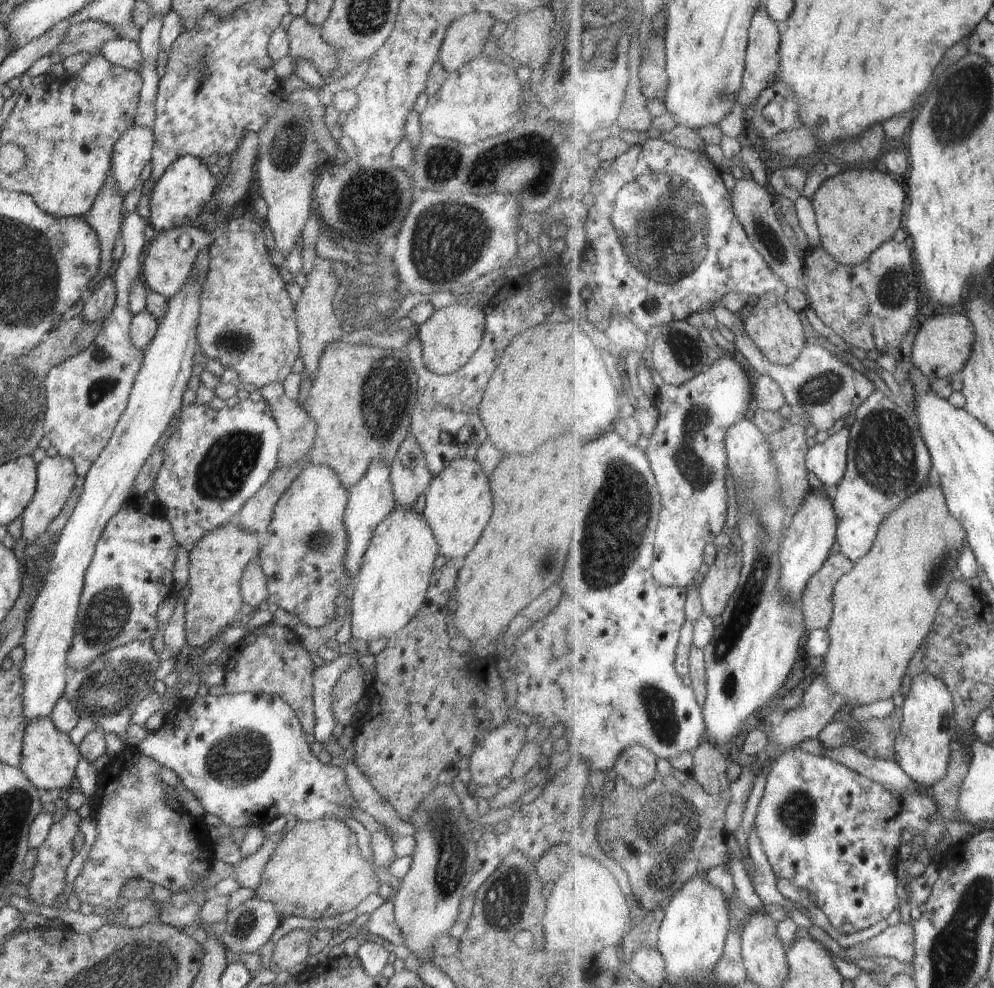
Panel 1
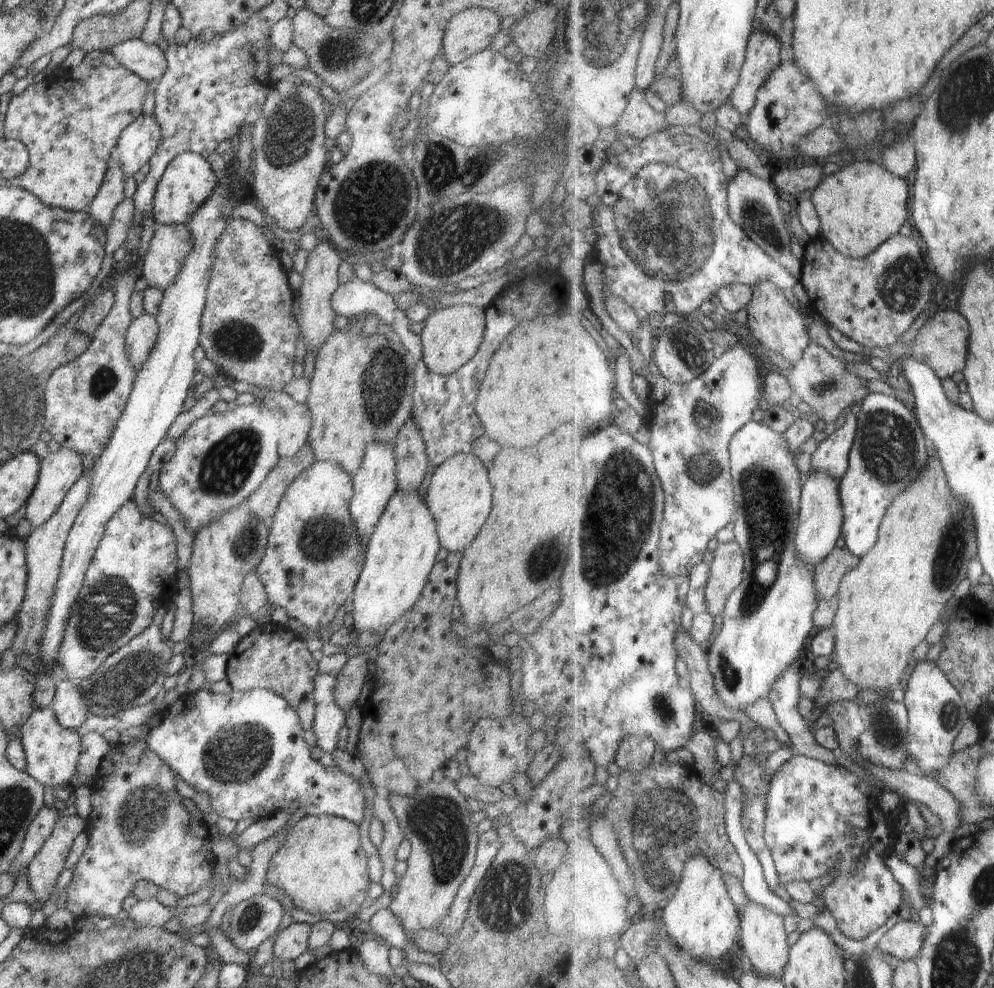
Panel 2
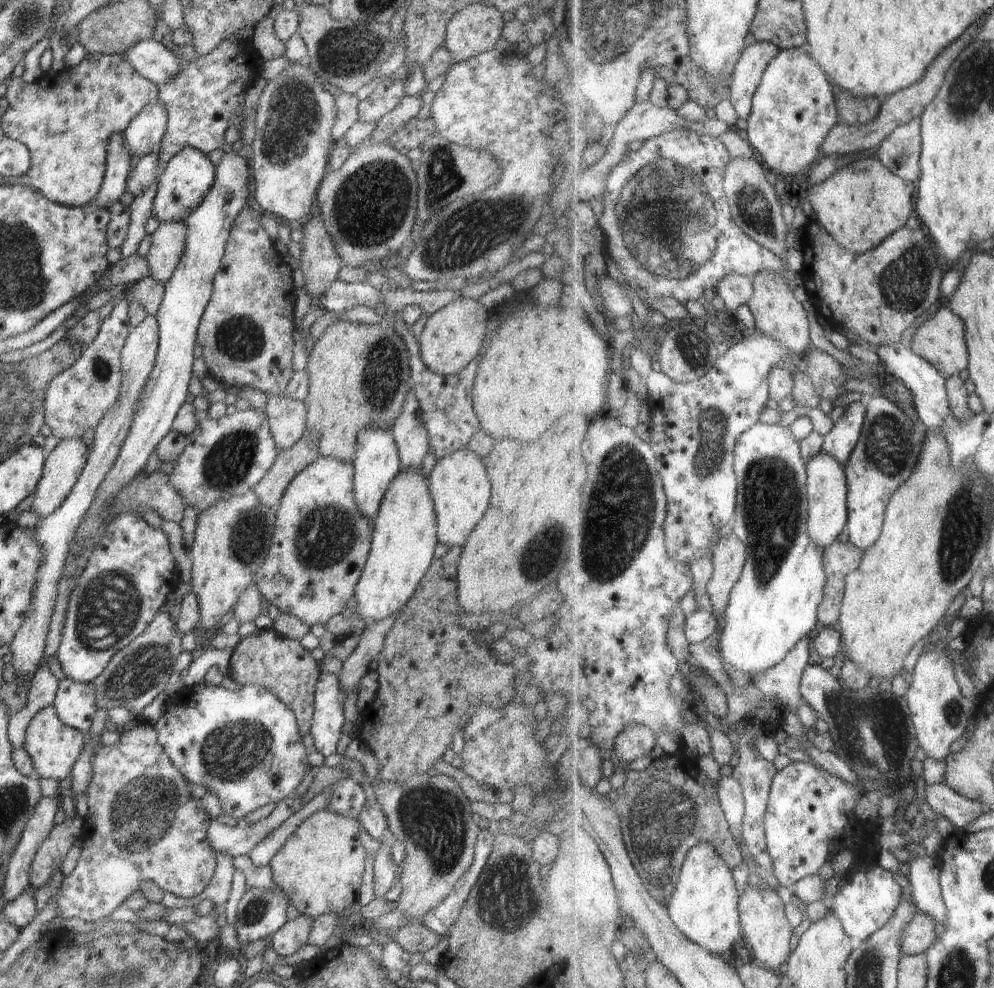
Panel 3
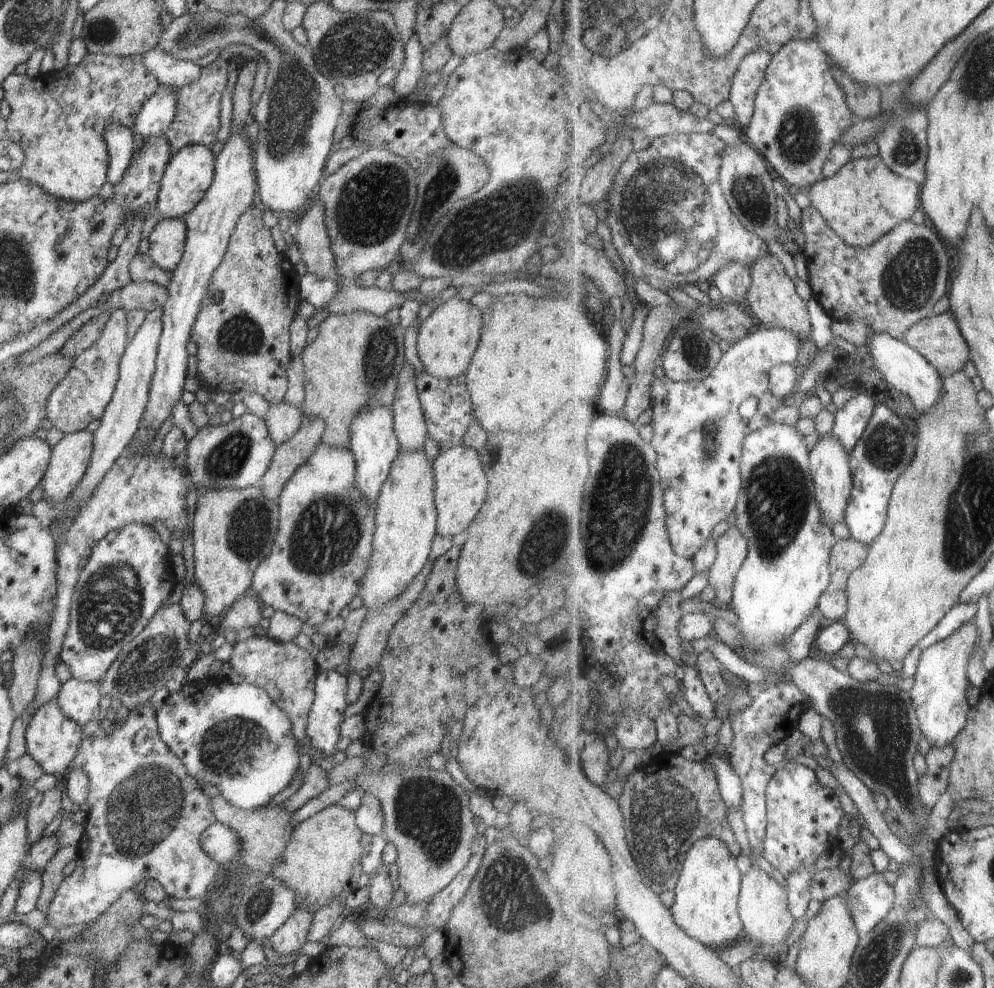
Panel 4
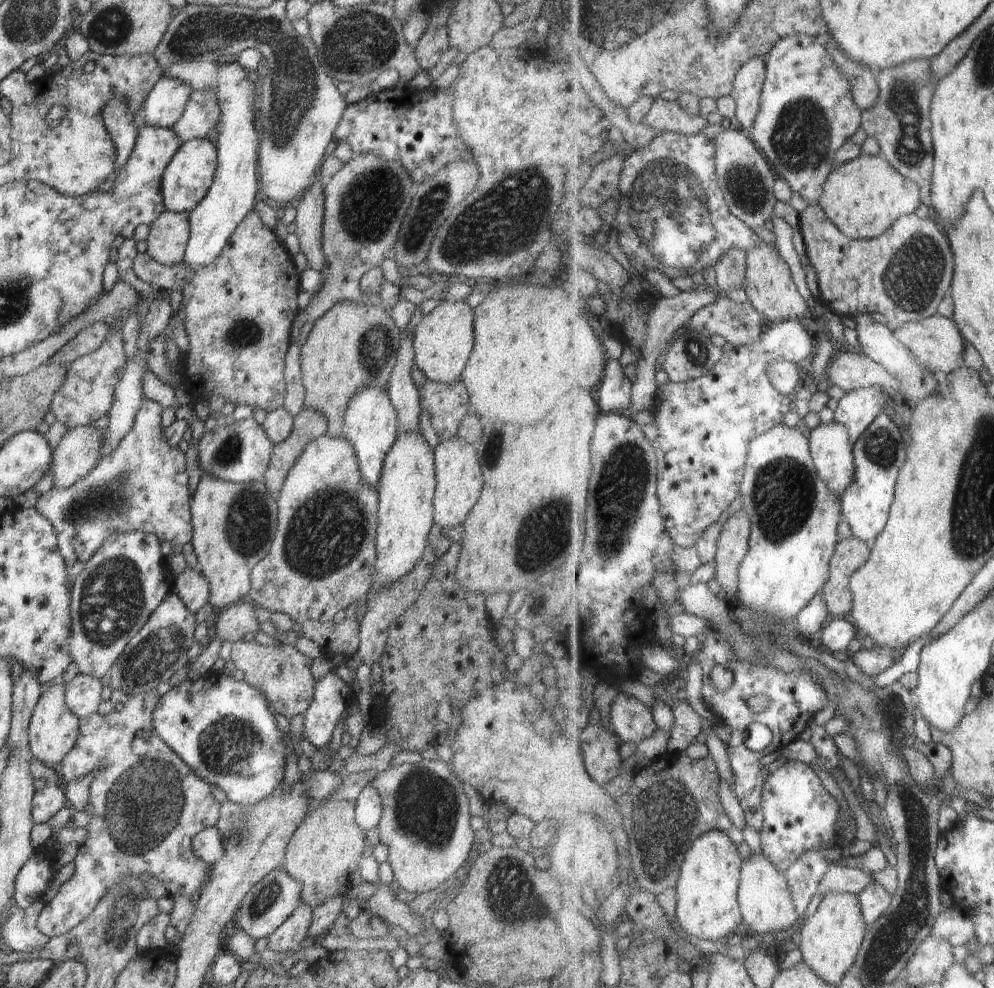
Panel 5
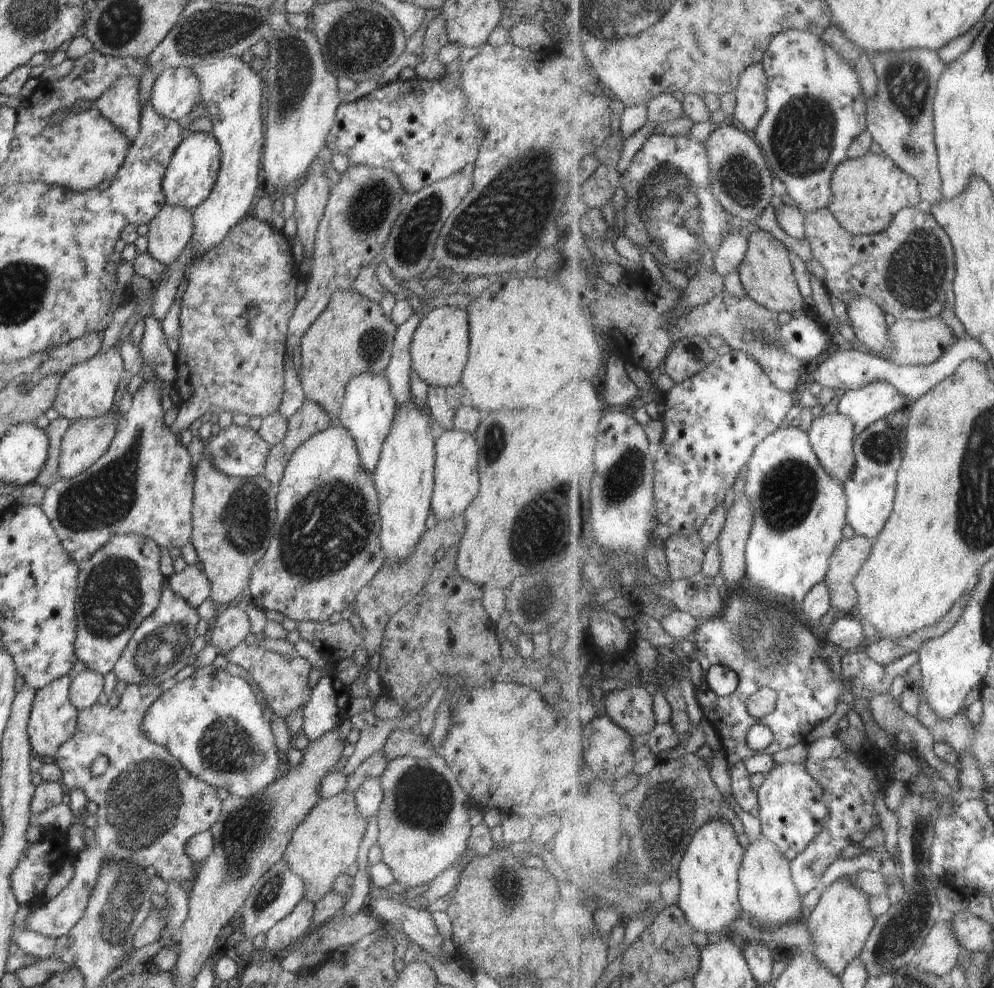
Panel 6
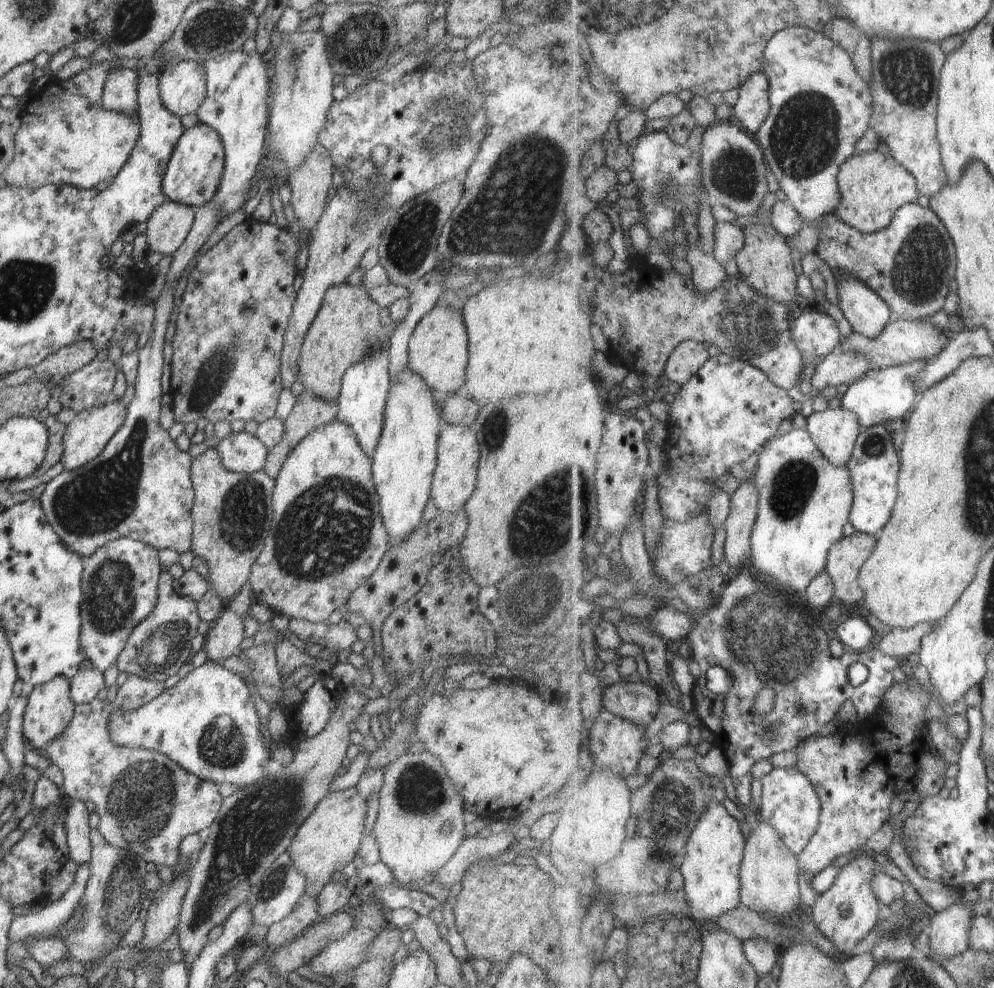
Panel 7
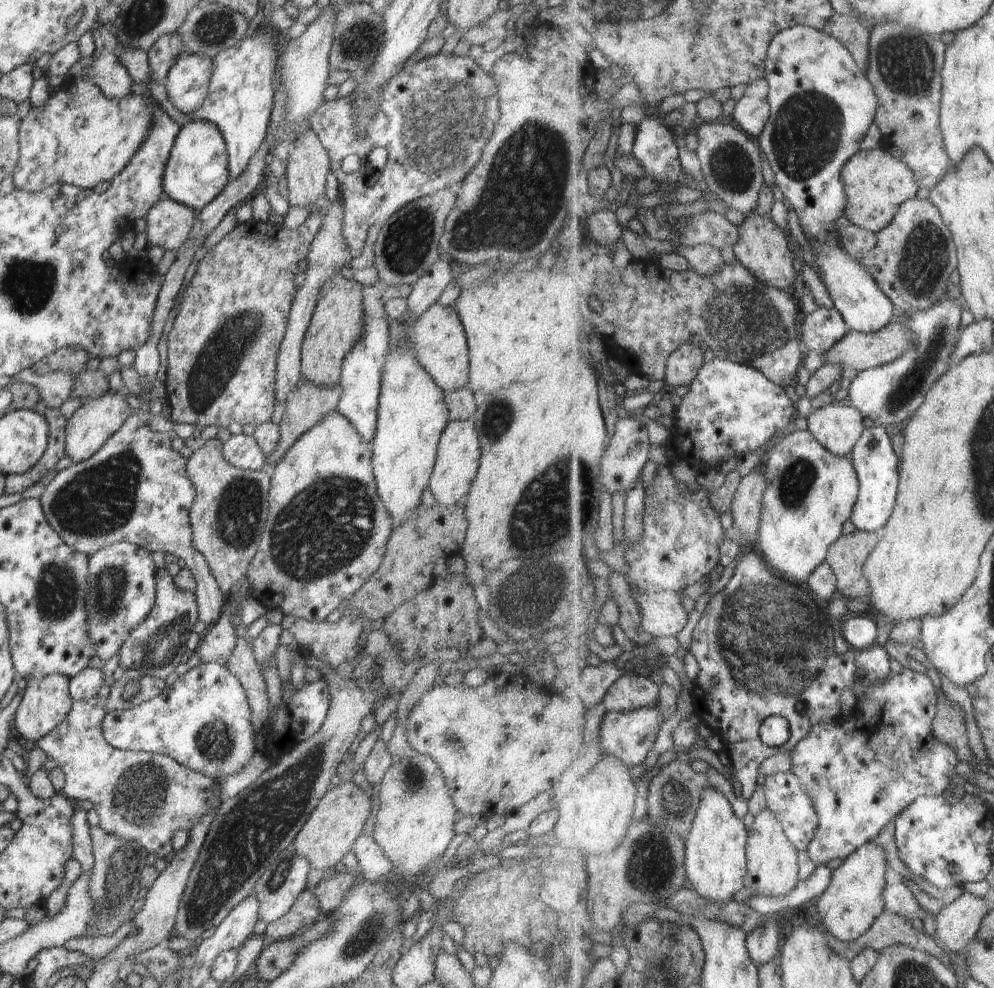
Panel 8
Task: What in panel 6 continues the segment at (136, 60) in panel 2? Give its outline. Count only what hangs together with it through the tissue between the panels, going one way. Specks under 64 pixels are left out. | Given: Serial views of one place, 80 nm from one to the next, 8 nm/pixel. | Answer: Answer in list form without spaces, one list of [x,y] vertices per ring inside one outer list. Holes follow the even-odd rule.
[[[242,55],[202,58],[190,67],[200,81],[201,102],[206,107],[212,133],[221,148],[221,165],[208,198],[191,210],[195,256],[220,244],[228,231],[252,214],[252,200],[262,180],[260,156],[264,146],[264,81],[266,73],[252,69]]]

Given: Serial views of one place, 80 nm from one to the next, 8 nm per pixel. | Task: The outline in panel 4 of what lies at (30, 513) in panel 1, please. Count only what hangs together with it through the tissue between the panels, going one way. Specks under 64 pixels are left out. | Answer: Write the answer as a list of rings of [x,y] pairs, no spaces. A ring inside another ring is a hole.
[[[87,429],[66,433],[51,449],[51,459],[40,482],[44,488],[42,498],[55,503],[71,496],[88,470],[93,438]]]

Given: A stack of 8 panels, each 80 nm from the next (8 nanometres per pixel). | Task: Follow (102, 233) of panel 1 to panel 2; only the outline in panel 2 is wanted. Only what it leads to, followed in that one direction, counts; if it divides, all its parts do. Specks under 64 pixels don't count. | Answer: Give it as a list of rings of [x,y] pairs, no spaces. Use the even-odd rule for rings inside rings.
[[[116,147],[112,149],[106,174],[95,199],[89,204],[88,211],[103,227],[108,227],[112,212],[124,200],[124,179],[122,163]]]

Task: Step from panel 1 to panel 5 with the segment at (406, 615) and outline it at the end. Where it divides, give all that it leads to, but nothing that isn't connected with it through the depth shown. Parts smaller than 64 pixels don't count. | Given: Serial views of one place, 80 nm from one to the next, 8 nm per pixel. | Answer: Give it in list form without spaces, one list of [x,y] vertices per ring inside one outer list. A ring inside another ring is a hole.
[[[418,429],[398,431],[396,438],[384,459],[377,488],[377,557],[372,584],[377,587],[402,579],[415,567],[428,544],[428,533],[434,521],[434,451]]]

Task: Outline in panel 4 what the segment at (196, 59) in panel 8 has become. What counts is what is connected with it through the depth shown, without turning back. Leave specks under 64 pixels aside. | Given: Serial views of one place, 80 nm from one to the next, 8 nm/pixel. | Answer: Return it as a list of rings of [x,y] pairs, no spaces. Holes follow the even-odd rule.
[[[159,85],[142,105],[132,132],[137,144],[148,137],[164,135],[177,113],[177,92],[173,87]]]

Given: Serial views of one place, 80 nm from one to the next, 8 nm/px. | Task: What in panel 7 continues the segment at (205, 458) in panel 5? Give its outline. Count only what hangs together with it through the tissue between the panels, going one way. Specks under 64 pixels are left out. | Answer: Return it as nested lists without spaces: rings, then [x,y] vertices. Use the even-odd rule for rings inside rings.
[[[246,431],[231,433],[217,442],[221,463],[235,473],[255,473],[265,467],[267,448]]]

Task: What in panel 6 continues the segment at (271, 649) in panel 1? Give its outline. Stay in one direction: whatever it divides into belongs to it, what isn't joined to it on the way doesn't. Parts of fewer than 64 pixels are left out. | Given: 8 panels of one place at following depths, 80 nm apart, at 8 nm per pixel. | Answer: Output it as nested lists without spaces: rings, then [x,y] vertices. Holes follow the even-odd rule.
[[[242,641],[226,656],[228,662],[244,668],[250,673],[253,682],[262,690],[264,700],[273,710],[274,716],[285,719],[290,712],[304,708],[310,698],[311,689],[308,687],[308,674],[312,667],[304,657],[293,659],[284,658],[281,654],[266,650],[256,644],[247,646]]]

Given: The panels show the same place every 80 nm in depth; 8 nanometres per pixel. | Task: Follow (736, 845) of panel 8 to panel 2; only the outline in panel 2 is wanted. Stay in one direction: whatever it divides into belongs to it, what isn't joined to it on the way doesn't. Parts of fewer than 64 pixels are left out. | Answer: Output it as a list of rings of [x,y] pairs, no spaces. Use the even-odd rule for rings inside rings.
[[[698,853],[689,860],[685,868],[683,883],[676,896],[668,903],[668,906],[661,911],[664,915],[666,934],[671,936],[685,951],[694,956],[708,960],[720,960],[722,956],[728,955],[728,952],[734,948],[734,944],[739,942],[742,928],[741,908],[736,907],[730,892],[728,884],[724,880],[726,874],[720,866],[716,866],[711,859],[704,853]]]

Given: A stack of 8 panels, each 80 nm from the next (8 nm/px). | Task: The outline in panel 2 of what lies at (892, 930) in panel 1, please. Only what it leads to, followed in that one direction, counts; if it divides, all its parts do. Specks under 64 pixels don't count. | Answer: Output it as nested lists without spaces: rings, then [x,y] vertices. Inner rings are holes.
[[[898,920],[878,943],[878,949],[904,960],[914,960],[922,954],[929,928],[916,920]]]

